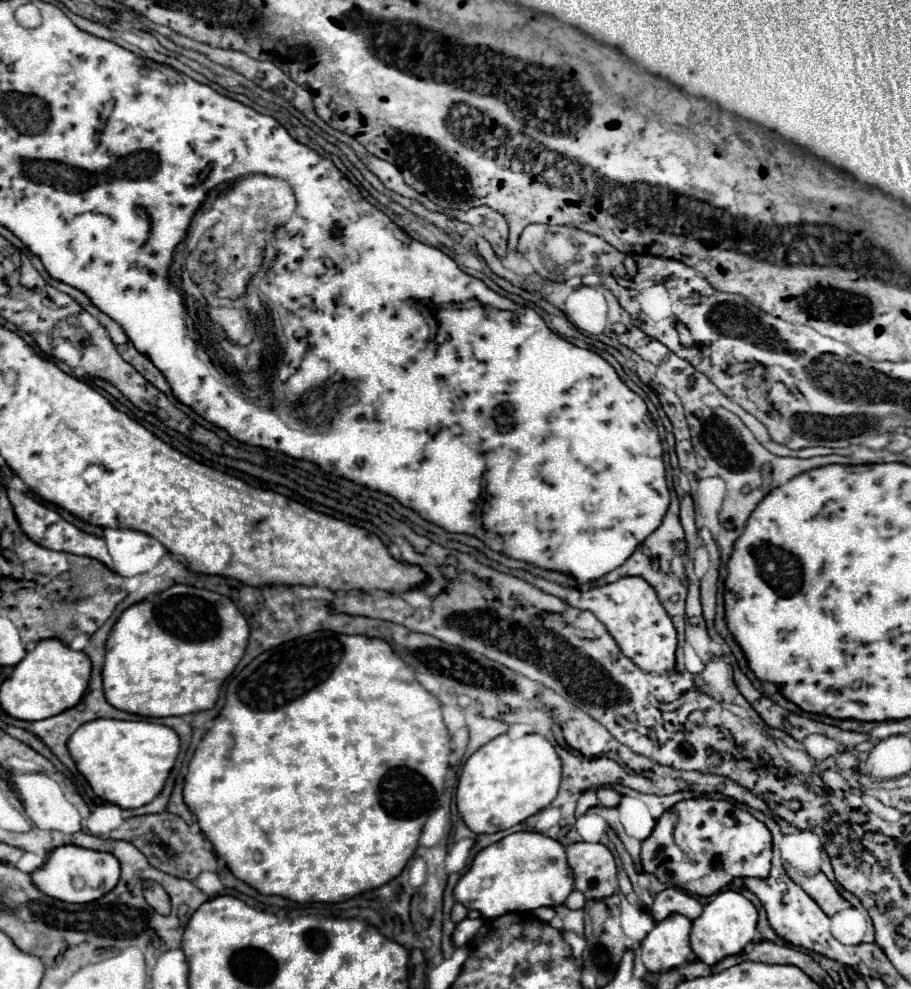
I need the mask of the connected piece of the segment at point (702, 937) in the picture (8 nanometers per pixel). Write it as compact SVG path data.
M733 890L719 892L715 900L703 908L703 914L693 920L691 928L691 948L695 956L709 966L717 964L719 960L731 954L739 954L755 938L757 938L757 910L743 894Z

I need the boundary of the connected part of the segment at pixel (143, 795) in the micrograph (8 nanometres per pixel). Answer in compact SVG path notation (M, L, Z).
M91 720L77 728L67 742L77 770L87 778L93 792L121 808L141 808L161 790L179 754L175 730L143 720Z

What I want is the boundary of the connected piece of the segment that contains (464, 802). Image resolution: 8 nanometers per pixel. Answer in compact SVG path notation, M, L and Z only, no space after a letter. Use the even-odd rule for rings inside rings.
M501 734L465 762L457 784L457 810L471 832L493 834L547 808L557 796L559 782L561 760L549 740L539 734L525 734L521 738Z

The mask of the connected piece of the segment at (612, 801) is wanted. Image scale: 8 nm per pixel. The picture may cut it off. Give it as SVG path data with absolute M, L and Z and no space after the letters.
M603 786L603 788L597 790L597 798L599 798L599 804L601 804L601 806L617 806L621 796L619 796L613 788Z

